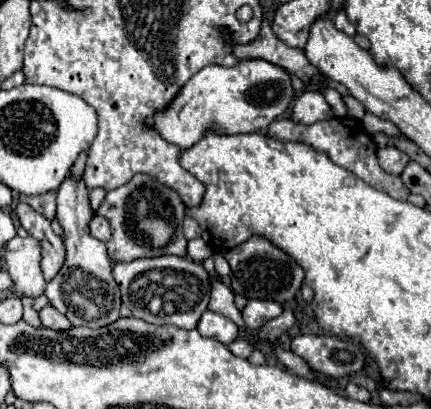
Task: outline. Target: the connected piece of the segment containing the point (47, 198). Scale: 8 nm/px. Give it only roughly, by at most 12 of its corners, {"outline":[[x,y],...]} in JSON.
{"outline":[[55,191],[43,195],[21,195],[47,219],[55,217]]}

